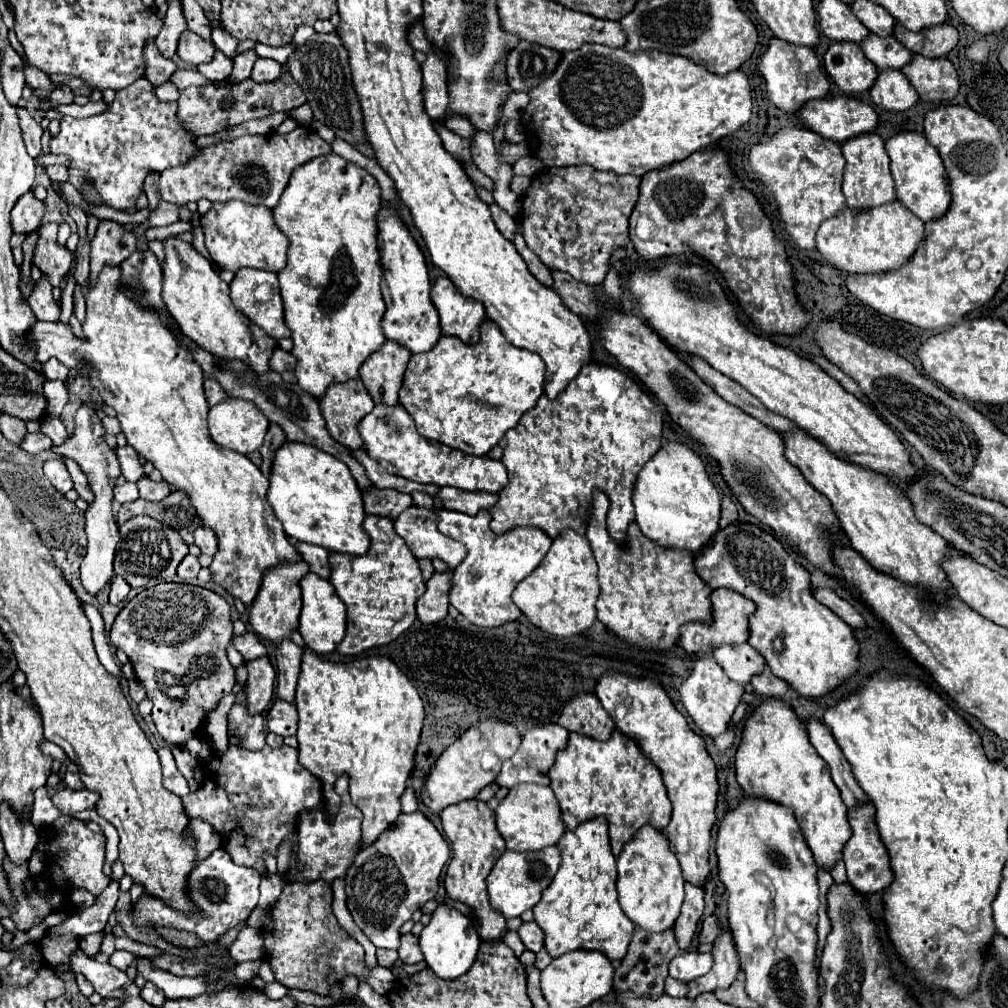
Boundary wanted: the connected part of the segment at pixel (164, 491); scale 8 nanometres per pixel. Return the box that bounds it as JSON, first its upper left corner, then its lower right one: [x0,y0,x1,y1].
[137,475,171,501]

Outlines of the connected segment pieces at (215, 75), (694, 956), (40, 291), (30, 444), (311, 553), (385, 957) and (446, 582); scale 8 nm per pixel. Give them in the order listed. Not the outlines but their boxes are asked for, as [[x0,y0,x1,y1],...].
[[197,49,233,81],[669,951,711,983],[27,275,59,321],[21,433,53,453],[297,541,329,579],[377,949,397,967],[417,573,451,623]]

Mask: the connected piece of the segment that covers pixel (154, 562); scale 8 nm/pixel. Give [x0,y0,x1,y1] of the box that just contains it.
[115,515,187,589]

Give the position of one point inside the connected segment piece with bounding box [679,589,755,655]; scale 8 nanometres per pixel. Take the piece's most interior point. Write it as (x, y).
(730, 624)

